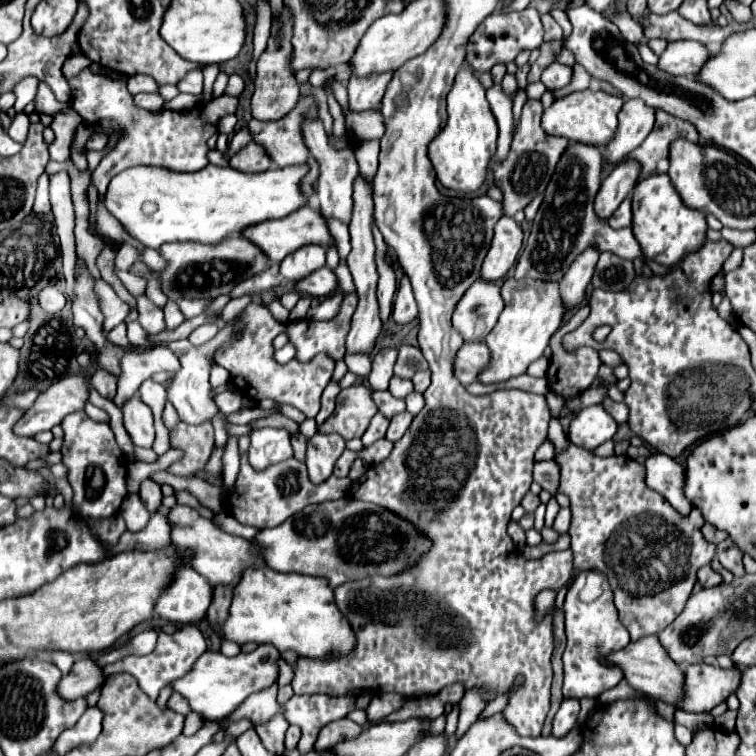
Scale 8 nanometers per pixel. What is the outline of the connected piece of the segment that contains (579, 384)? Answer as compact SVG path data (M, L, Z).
M581 305L579 309L575 309L575 313L569 317L569 321L563 323L563 325L555 331L555 335L551 337L551 343L549 343L553 355L551 355L551 363L549 363L549 369L547 369L547 381L549 381L549 389L551 389L553 393L561 395L563 399L577 397L577 395L581 395L585 389L589 389L589 385L595 381L597 371L599 371L599 367L601 367L601 359L599 359L599 353L597 353L595 349L585 347L585 349L577 349L577 353L569 353L569 351L561 349L561 339L563 339L563 335L569 333L569 331L573 331L575 327L579 327L579 325L583 323L585 315L589 315L589 307L587 307L587 305Z

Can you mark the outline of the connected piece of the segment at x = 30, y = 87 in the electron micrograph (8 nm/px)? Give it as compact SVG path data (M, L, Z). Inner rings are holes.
M25 77L23 81L19 81L19 83L15 85L15 89L13 89L13 93L17 95L15 111L23 111L23 107L35 99L37 85L39 85L39 81L37 81L35 77Z

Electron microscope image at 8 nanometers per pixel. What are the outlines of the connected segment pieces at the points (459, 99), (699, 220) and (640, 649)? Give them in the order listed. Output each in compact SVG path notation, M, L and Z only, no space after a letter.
M463 67L457 73L455 85L447 97L447 109L449 109L449 121L447 121L445 129L435 137L435 141L431 141L429 159L433 163L439 183L445 189L473 193L485 183L485 177L489 171L489 161L495 155L497 121L485 99L485 89L477 81L471 67Z
M649 175L633 189L633 235L637 237L647 259L661 265L677 265L687 255L697 253L705 243L705 213L689 209L671 185L669 175Z
M643 637L639 641L631 641L625 649L609 653L603 659L603 663L617 665L623 671L625 681L635 691L641 691L653 699L667 701L671 705L677 705L677 701L681 699L681 667L673 665L673 661L669 661L669 655L665 653L663 645L659 643L657 637Z

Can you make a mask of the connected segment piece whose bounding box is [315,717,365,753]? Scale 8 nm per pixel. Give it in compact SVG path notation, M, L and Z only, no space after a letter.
M343 717L343 719L337 719L337 721L331 721L329 725L325 725L325 729L321 729L319 737L317 737L317 743L315 743L315 751L323 751L323 749L329 749L329 745L335 745L337 741L345 741L345 739L353 739L357 735L363 733L363 725Z

